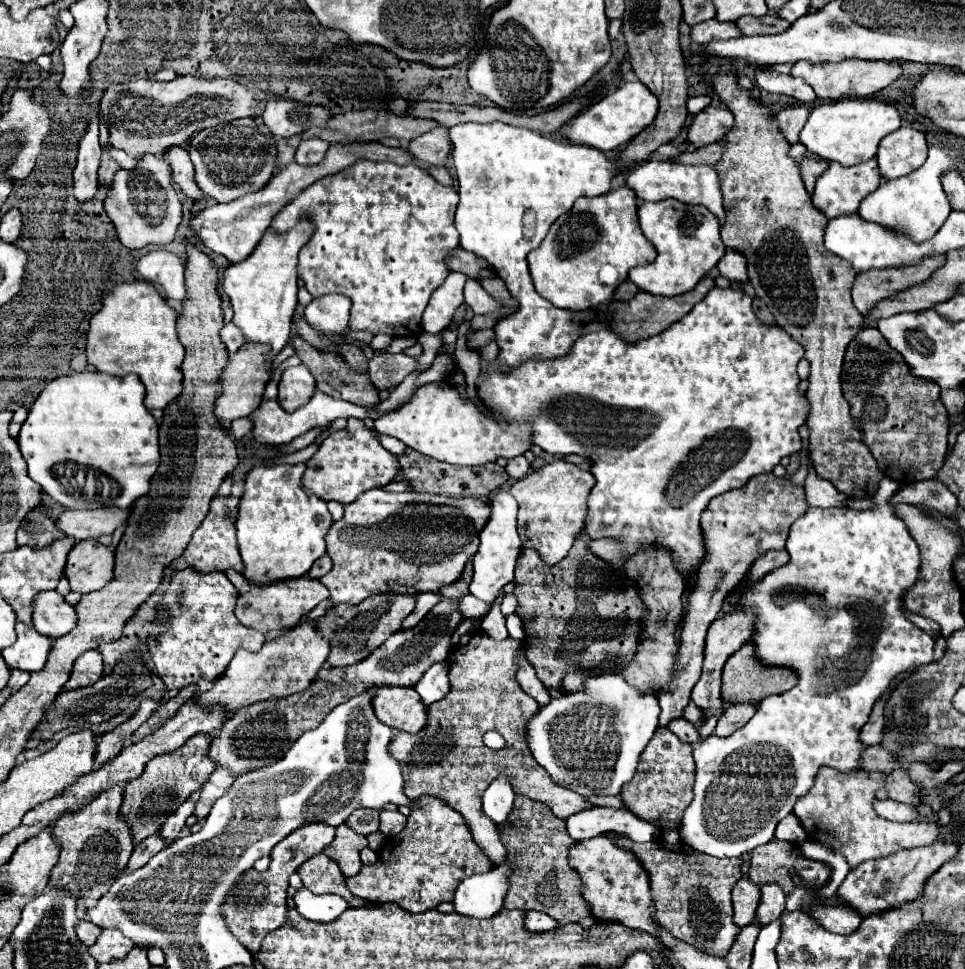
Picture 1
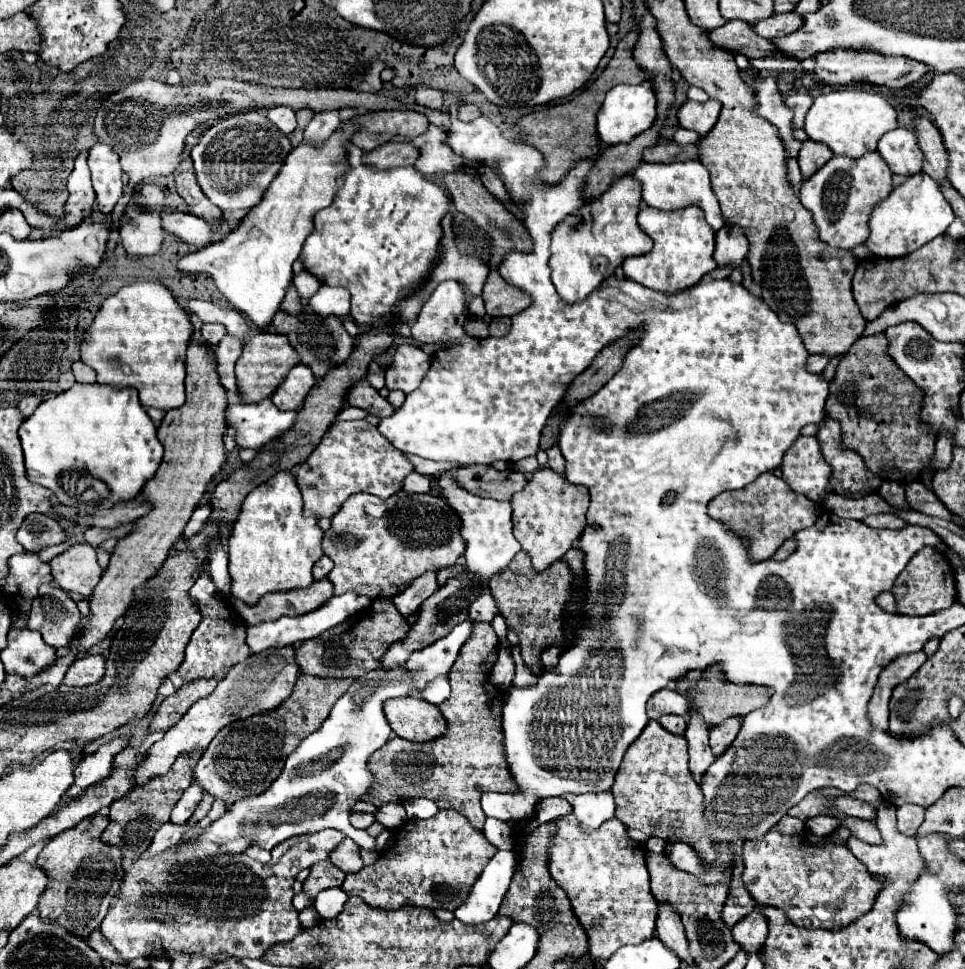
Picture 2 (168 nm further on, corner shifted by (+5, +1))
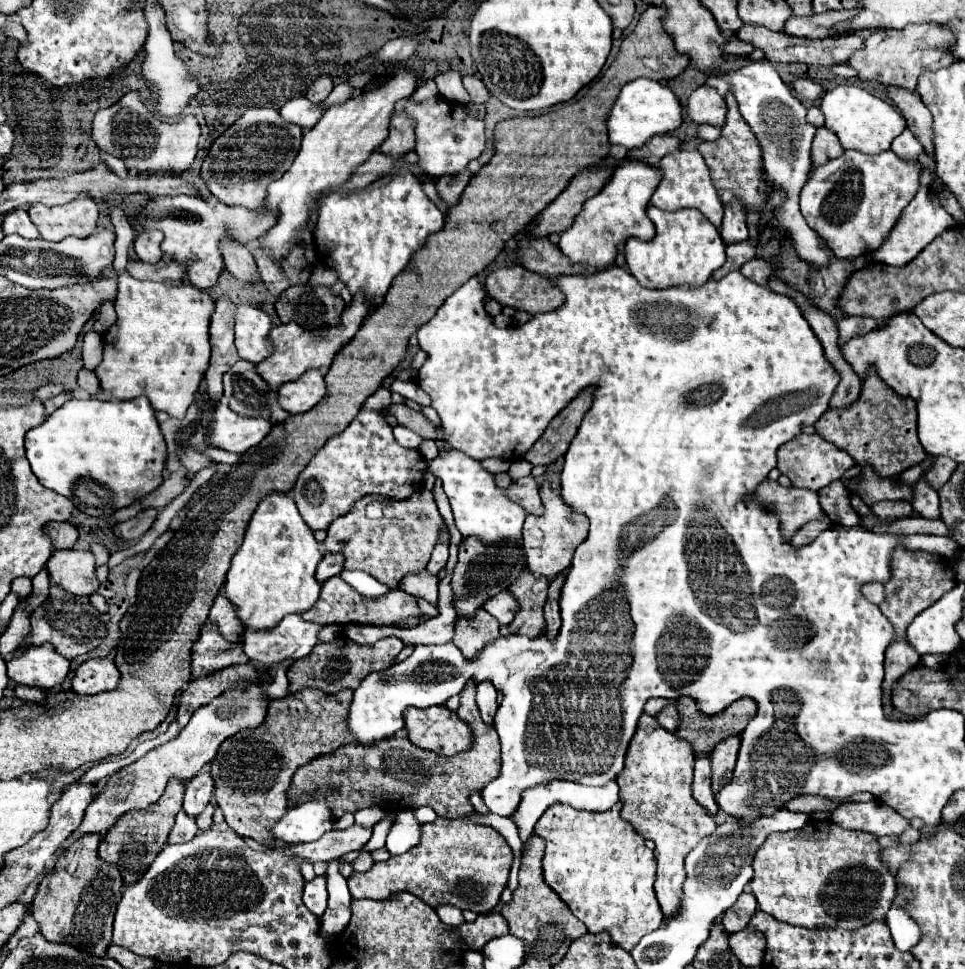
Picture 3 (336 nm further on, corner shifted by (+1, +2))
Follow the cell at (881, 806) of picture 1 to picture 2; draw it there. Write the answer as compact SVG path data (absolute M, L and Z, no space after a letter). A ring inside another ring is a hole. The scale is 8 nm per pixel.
M851 795L837 797L835 799L835 807L845 815L853 815L853 817L859 817L859 819L869 819L869 821L873 821L875 815L877 815L875 807L871 807L865 801L859 801L859 799L851 797Z

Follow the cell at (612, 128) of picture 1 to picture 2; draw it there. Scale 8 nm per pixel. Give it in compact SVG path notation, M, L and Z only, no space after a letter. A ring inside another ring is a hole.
M643 81L641 85L617 85L611 89L597 113L597 133L599 139L607 145L617 145L617 143L629 143L635 135L643 133L645 129L651 127L655 121L655 93L651 89L649 81Z

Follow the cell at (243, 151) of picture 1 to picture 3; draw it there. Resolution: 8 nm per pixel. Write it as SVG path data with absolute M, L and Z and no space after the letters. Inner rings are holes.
M249 108L223 136L219 136L207 158L203 160L203 168L201 168L201 178L207 182L211 194L227 204L227 206L245 206L245 208L251 208L251 210L257 210L263 206L265 202L265 196L267 196L267 186L269 182L281 178L293 164L297 152L299 152L299 146L301 146L301 136L303 136L303 128L291 124L291 122L285 122L281 118L281 114L273 108Z

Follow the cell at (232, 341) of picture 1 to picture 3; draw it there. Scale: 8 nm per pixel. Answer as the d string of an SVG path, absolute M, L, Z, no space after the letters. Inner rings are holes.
M237 360L237 364L225 374L223 384L223 396L231 410L247 418L255 418L255 414L271 418L271 408L277 400L277 392L269 390L269 384L259 376L255 364Z

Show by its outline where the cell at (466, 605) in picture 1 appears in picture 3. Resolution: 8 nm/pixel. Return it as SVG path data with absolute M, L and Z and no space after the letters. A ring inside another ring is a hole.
M507 590L507 592L499 592L495 598L491 598L485 606L483 606L493 618L497 618L497 622L501 626L507 626L513 618L515 618L515 612L519 610L519 604L517 604L517 598L513 598L513 594Z

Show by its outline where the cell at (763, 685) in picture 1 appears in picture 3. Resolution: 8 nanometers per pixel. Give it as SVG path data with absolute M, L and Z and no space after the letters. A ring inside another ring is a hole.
M683 696L683 698L677 700L677 712L679 712L681 722L679 722L677 730L675 730L675 736L687 740L687 742L691 744L691 748L693 748L695 758L699 758L699 756L711 754L713 748L715 748L719 742L727 740L729 736L739 736L739 734L745 730L747 722L757 714L757 704L755 704L751 698L741 698L741 700L733 702L729 708L725 708L723 712L719 712L717 716L703 716L703 714L699 714L699 710L695 708L695 700Z

